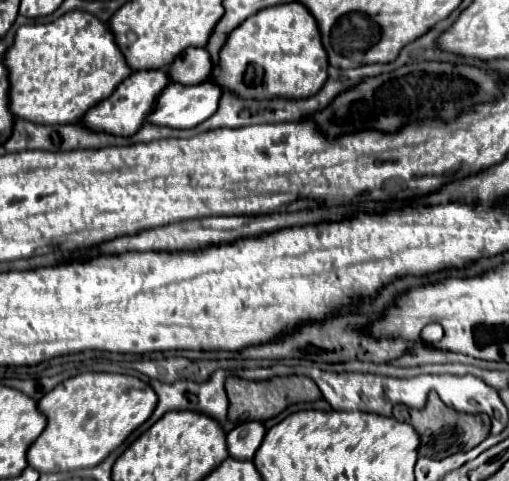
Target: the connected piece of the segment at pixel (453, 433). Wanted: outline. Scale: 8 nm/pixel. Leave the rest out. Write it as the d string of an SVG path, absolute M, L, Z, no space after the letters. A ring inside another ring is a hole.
M429 393L427 397L427 405L421 411L409 411L407 419L409 425L413 425L413 429L419 433L419 455L429 457L429 459L443 459L461 451L469 451L475 445L479 445L487 435L489 435L489 427L491 421L487 415L467 415L467 413L457 413L455 409L447 407L437 393Z

